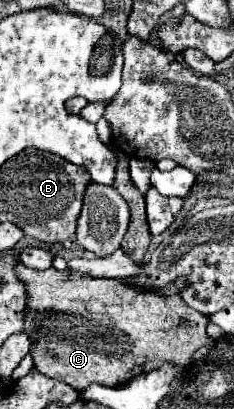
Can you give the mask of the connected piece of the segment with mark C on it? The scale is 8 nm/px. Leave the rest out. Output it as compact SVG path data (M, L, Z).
M24 264L18 274L30 296L26 334L38 340L30 350L34 366L76 390L94 380L100 380L102 386L118 386L168 362L188 368L198 348L214 346L206 334L208 318L194 312L178 294L160 296L124 280L92 278L56 268L32 270Z

